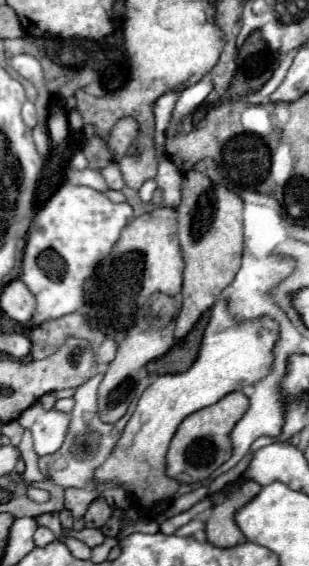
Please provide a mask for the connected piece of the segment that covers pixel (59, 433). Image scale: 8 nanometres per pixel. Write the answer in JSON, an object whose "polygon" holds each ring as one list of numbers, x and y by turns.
{"polygon":[[36,402,32,404,32,408,20,414,18,422,32,432,36,454,46,456,46,454,54,454,62,446,70,426,70,414,54,408,44,410,44,406]]}

